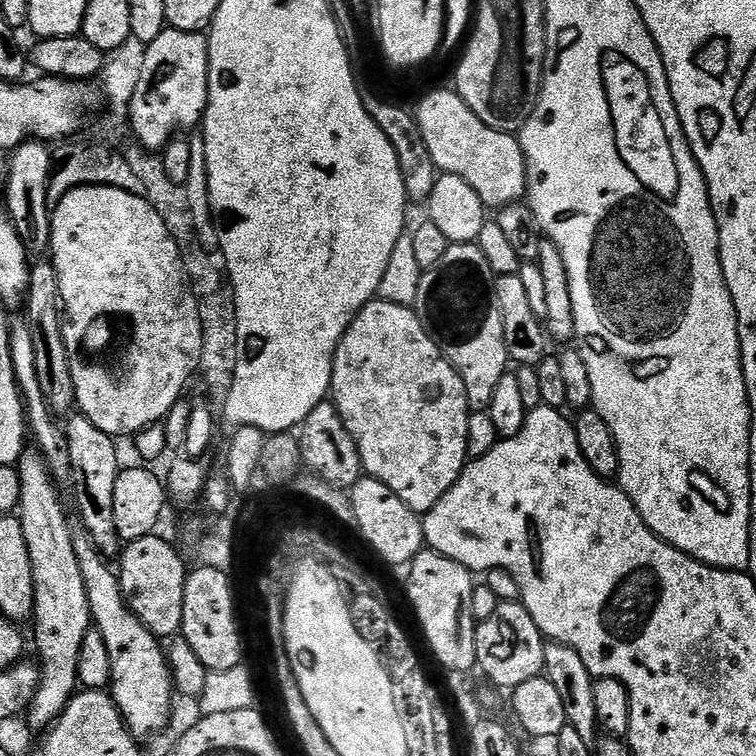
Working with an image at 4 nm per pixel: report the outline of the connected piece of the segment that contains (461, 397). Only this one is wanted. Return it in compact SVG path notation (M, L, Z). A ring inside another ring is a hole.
M381 298L369 300L336 349L330 389L331 395L336 395L336 409L358 446L363 471L371 479L381 480L417 514L427 514L455 486L470 460L468 387L442 351L429 325L425 321L424 324L411 307Z

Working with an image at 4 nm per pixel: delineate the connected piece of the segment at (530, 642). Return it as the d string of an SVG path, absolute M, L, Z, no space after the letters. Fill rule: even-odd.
M500 602L492 616L479 621L476 629L476 662L479 671L489 676L491 683L500 690L514 690L522 682L545 671L546 637L523 603Z

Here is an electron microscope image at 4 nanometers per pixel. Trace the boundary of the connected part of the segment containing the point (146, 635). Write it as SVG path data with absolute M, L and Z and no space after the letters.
M88 534L73 535L72 541L82 566L95 629L106 638L112 658L110 695L119 705L133 736L152 736L170 724L164 716L164 667L170 663L169 657L164 656L164 648L160 645L163 643L158 637L132 613L120 589L120 577L108 565L111 564L109 557L100 551L96 541Z

